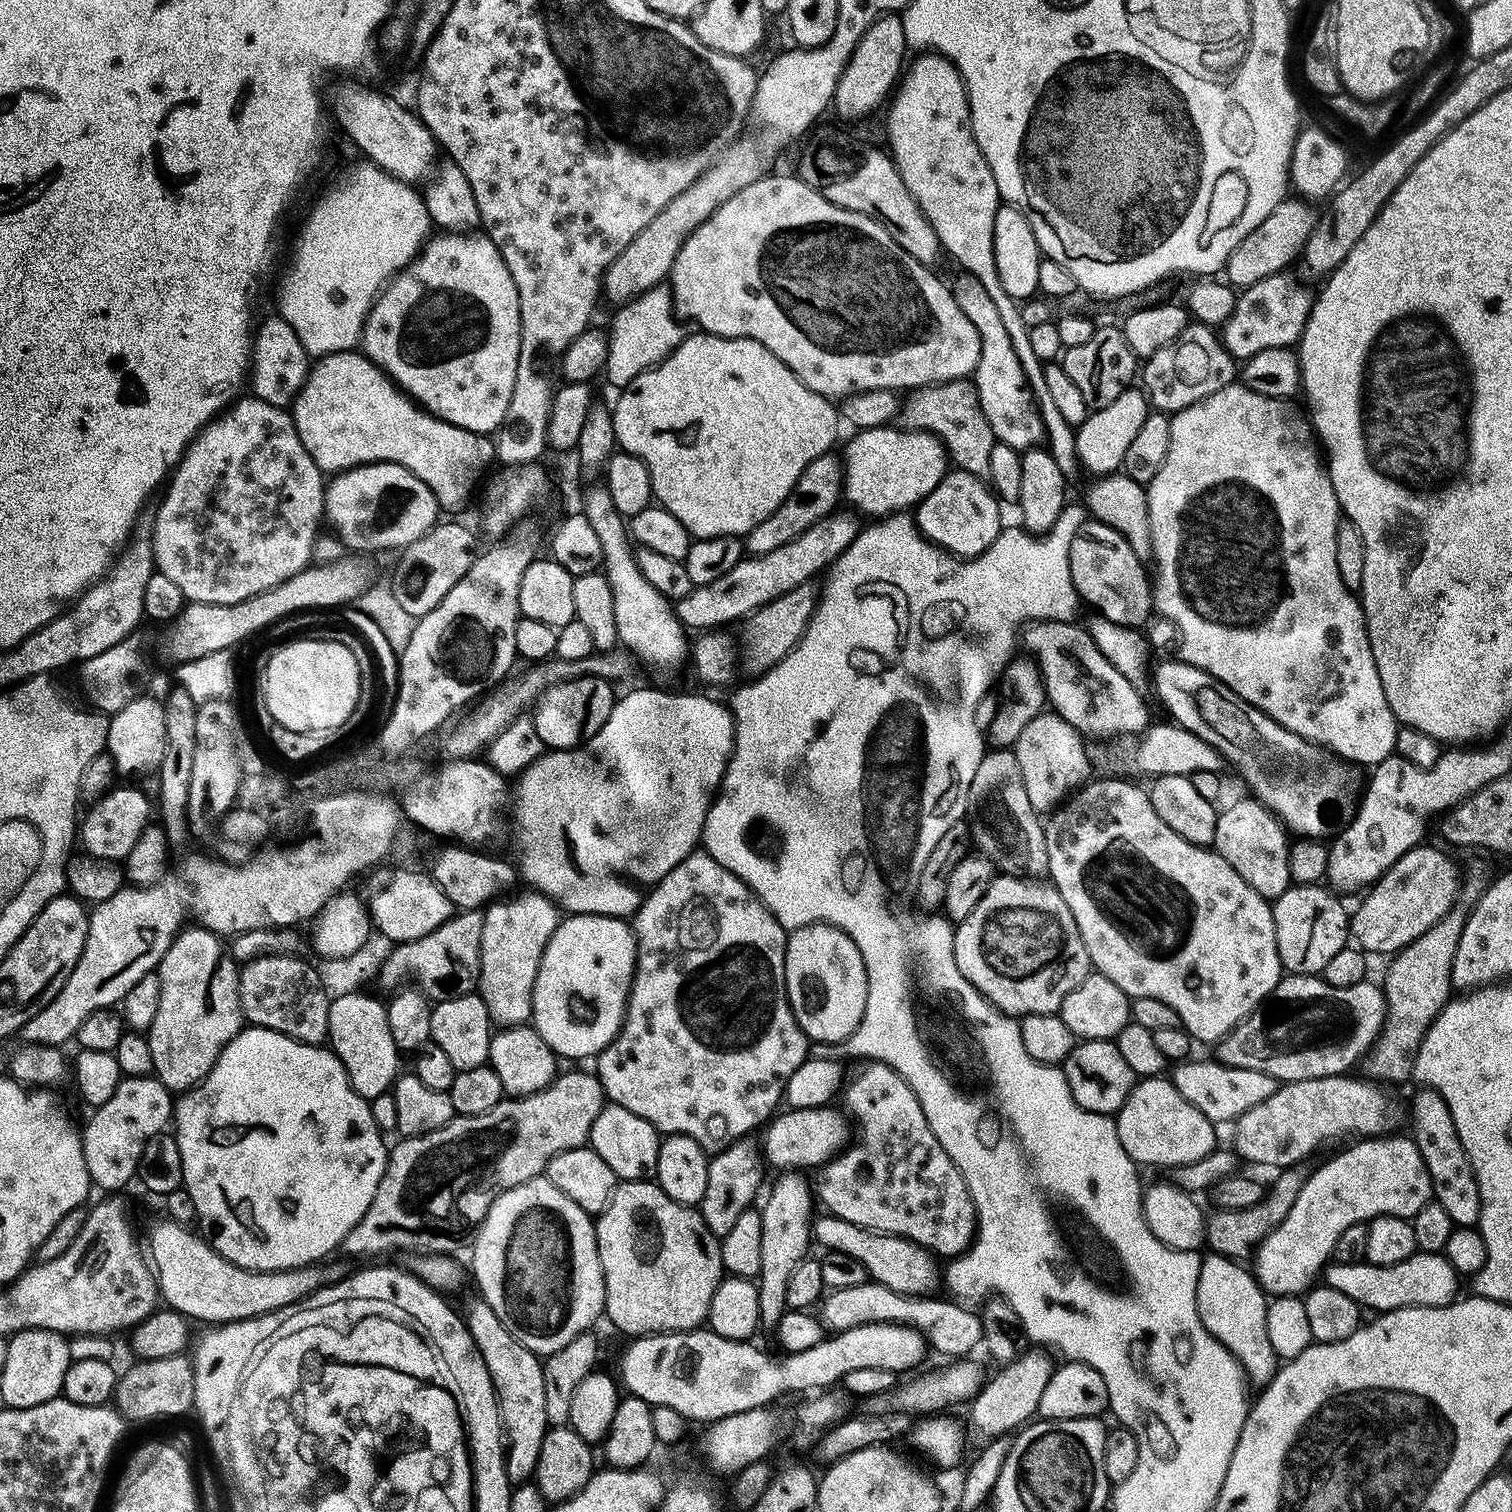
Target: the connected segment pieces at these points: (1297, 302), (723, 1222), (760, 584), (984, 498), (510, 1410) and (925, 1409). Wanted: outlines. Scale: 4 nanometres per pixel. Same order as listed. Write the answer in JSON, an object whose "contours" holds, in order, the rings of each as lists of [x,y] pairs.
{"contours":[[[[1287,271],[1262,278],[1238,295],[1231,318],[1222,326],[1220,337],[1236,360],[1245,360],[1266,349],[1289,348],[1297,345],[1305,322],[1312,311],[1313,295],[1294,282]]],[[[745,1138],[737,1140],[726,1150],[715,1153],[708,1162],[708,1177],[706,1178],[705,1196],[700,1200],[698,1211],[706,1222],[706,1226],[718,1238],[723,1238],[733,1229],[735,1222],[743,1212],[751,1209],[756,1196],[756,1191],[760,1188],[760,1179],[764,1176],[765,1165],[762,1163],[762,1152],[759,1147],[751,1144],[751,1139]]],[[[838,510],[824,516],[786,546],[778,546],[769,554],[746,556],[729,573],[722,574],[717,581],[693,587],[689,596],[675,601],[676,617],[688,630],[716,630],[728,626],[724,624],[736,619],[739,621],[753,614],[774,598],[811,581],[817,572],[823,573],[835,563],[837,557],[851,546],[860,531],[862,526],[857,520],[859,517],[851,511],[848,512]]],[[[949,470],[944,473],[938,486],[930,490],[927,498],[915,505],[914,519],[925,540],[932,541],[953,556],[971,558],[981,556],[999,534],[1002,527],[1000,507],[1001,501],[981,477]]],[[[483,1298],[475,1299],[462,1308],[462,1315],[496,1391],[500,1426],[506,1441],[504,1469],[513,1485],[526,1484],[536,1475],[542,1438],[546,1438],[550,1427],[546,1418],[544,1366],[541,1357],[526,1350],[526,1346],[522,1346],[522,1342],[518,1342],[518,1338],[514,1338],[514,1334],[510,1334],[510,1330],[506,1330],[502,1322],[498,1322],[498,1314],[490,1310]]],[[[956,1358],[945,1364],[948,1365],[938,1369],[937,1372],[916,1376],[913,1380],[906,1381],[905,1384],[897,1383],[887,1392],[867,1397],[863,1401],[863,1411],[869,1416],[886,1416],[891,1412],[906,1412],[912,1416],[924,1416],[939,1413],[954,1404],[962,1403],[963,1400],[971,1401],[985,1383],[986,1375],[984,1376],[983,1370],[972,1361],[972,1358]]]]}

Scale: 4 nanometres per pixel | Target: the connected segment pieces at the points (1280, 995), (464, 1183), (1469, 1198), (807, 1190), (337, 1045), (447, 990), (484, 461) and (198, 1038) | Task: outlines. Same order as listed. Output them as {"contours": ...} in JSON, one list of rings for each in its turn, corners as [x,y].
{"contours":[[[[1285,975],[1278,982],[1267,1001],[1266,1009],[1257,1010],[1241,1020],[1216,1045],[1215,1059],[1231,1068],[1262,1070],[1278,1082],[1309,1080],[1323,1076],[1343,1076],[1361,1063],[1362,1057],[1372,1048],[1382,1021],[1382,992],[1371,982],[1339,988],[1330,986],[1319,975]]],[[[564,1072],[553,1079],[552,1083],[546,1085],[542,1090],[532,1092],[529,1096],[517,1096],[515,1098],[505,1098],[500,1103],[495,1104],[490,1110],[486,1110],[486,1114],[474,1114],[473,1116],[453,1116],[450,1122],[446,1122],[446,1126],[442,1126],[438,1130],[434,1130],[425,1136],[410,1136],[401,1139],[401,1144],[391,1145],[388,1153],[388,1161],[386,1162],[386,1170],[382,1174],[382,1182],[378,1182],[378,1190],[374,1194],[370,1206],[366,1206],[366,1214],[362,1214],[362,1218],[350,1230],[350,1234],[346,1234],[342,1245],[342,1252],[348,1256],[380,1256],[383,1252],[396,1252],[399,1248],[413,1248],[411,1251],[416,1254],[452,1254],[455,1248],[460,1248],[469,1243],[470,1236],[464,1231],[475,1229],[486,1218],[486,1214],[490,1210],[490,1206],[497,1198],[506,1190],[510,1190],[514,1186],[522,1186],[522,1182],[527,1180],[535,1180],[547,1169],[548,1164],[560,1152],[566,1150],[574,1150],[575,1148],[583,1148],[588,1144],[588,1135],[590,1134],[590,1126],[594,1126],[594,1118],[598,1116],[600,1111],[604,1109],[606,1097],[604,1095],[604,1087],[600,1085],[599,1076],[588,1072]]],[[[1421,1087],[1410,1100],[1411,1139],[1422,1154],[1422,1162],[1430,1174],[1432,1194],[1435,1200],[1446,1209],[1446,1214],[1458,1226],[1476,1226],[1481,1223],[1480,1191],[1475,1180],[1470,1158],[1463,1149],[1462,1142],[1455,1130],[1454,1118],[1443,1098],[1431,1087]]],[[[788,1170],[783,1173],[784,1176],[781,1178],[780,1181],[777,1182],[776,1185],[772,1188],[772,1193],[768,1196],[768,1201],[765,1202],[764,1208],[761,1207],[759,1209],[759,1213],[761,1216],[761,1228],[762,1228],[762,1244],[761,1244],[761,1266],[760,1266],[760,1272],[758,1275],[758,1287],[760,1289],[760,1322],[761,1325],[764,1326],[774,1326],[779,1322],[781,1316],[784,1315],[786,1311],[786,1305],[784,1302],[784,1299],[786,1298],[786,1282],[790,1280],[790,1274],[794,1272],[797,1266],[802,1263],[802,1261],[809,1255],[808,1252],[808,1240],[810,1244],[810,1237],[812,1236],[812,1221],[814,1216],[814,1211],[812,1212],[812,1204],[814,1205],[814,1188],[811,1183],[808,1184],[806,1181],[803,1180],[801,1173],[796,1170]]],[[[359,990],[329,1003],[328,1040],[332,1051],[346,1070],[352,1089],[363,1100],[372,1101],[379,1095],[387,1093],[395,1084],[398,1075],[396,1069],[398,1051],[390,1036],[385,1001],[375,1000],[366,993],[367,991]]],[[[464,910],[453,914],[426,938],[397,943],[381,966],[378,983],[396,990],[416,976],[418,988],[428,998],[466,996],[477,991],[480,983],[480,943],[482,942],[483,911]]],[[[349,350],[346,352],[336,352],[333,356],[319,357],[308,369],[308,381],[302,386],[302,390],[296,395],[295,404],[291,405],[292,420],[296,424],[298,430],[298,438],[302,438],[302,446],[306,446],[306,450],[310,454],[310,458],[314,458],[314,462],[320,467],[321,472],[325,474],[335,474],[344,472],[348,468],[356,468],[359,464],[397,464],[406,470],[414,473],[422,482],[426,482],[426,486],[436,496],[437,505],[441,509],[444,508],[448,512],[460,512],[468,504],[468,499],[472,496],[472,491],[476,488],[476,483],[480,479],[485,479],[484,471],[496,460],[496,445],[487,435],[471,432],[470,430],[462,430],[458,426],[454,426],[445,420],[439,420],[437,416],[431,416],[425,412],[415,400],[409,398],[405,393],[401,392],[396,384],[386,372],[373,364],[363,351]]],[[[188,926],[160,959],[158,1014],[146,1035],[152,1072],[173,1094],[183,1094],[205,1080],[224,1047],[242,1030],[240,973],[224,944],[210,929]]]]}

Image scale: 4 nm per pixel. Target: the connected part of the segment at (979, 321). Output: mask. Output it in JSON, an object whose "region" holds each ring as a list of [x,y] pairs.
{"region":[[[962,270],[958,274],[950,284],[952,297],[959,310],[974,323],[979,334],[979,362],[972,380],[978,390],[982,412],[990,423],[997,443],[1006,444],[1019,452],[1028,451],[1043,441],[1046,424],[1040,416],[1031,390],[1027,387],[1028,382],[1021,362],[1023,359],[1014,352],[1013,342],[1010,341],[1002,318],[999,317],[998,308],[982,282],[969,272]]]}

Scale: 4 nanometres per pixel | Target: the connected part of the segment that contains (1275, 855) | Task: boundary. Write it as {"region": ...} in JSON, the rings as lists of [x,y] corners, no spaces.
{"region":[[[1255,798],[1247,799],[1234,801],[1225,812],[1223,809],[1217,815],[1214,850],[1238,870],[1242,882],[1249,884],[1265,900],[1275,902],[1293,883],[1288,865],[1290,836],[1269,808]]]}

